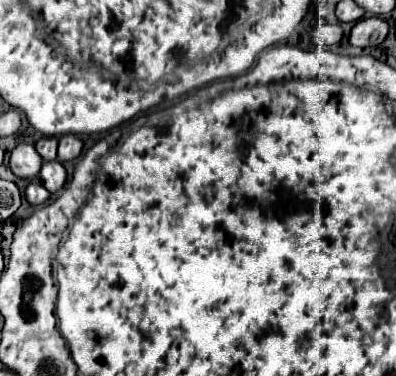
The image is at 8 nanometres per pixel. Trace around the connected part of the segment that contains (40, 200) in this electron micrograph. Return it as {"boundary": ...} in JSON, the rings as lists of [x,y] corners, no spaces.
{"boundary":[[[35,180],[35,182],[31,182],[31,184],[27,186],[25,198],[27,198],[27,202],[29,202],[31,206],[39,206],[39,204],[45,204],[45,202],[51,198],[51,194],[43,188],[41,182]]]}

